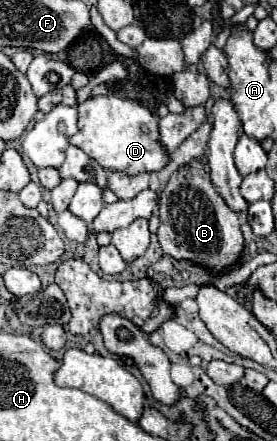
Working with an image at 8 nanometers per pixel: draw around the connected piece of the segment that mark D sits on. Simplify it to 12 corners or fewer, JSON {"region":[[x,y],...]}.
{"region":[[115,94],[77,110],[69,144],[105,170],[159,172],[159,118]]}

